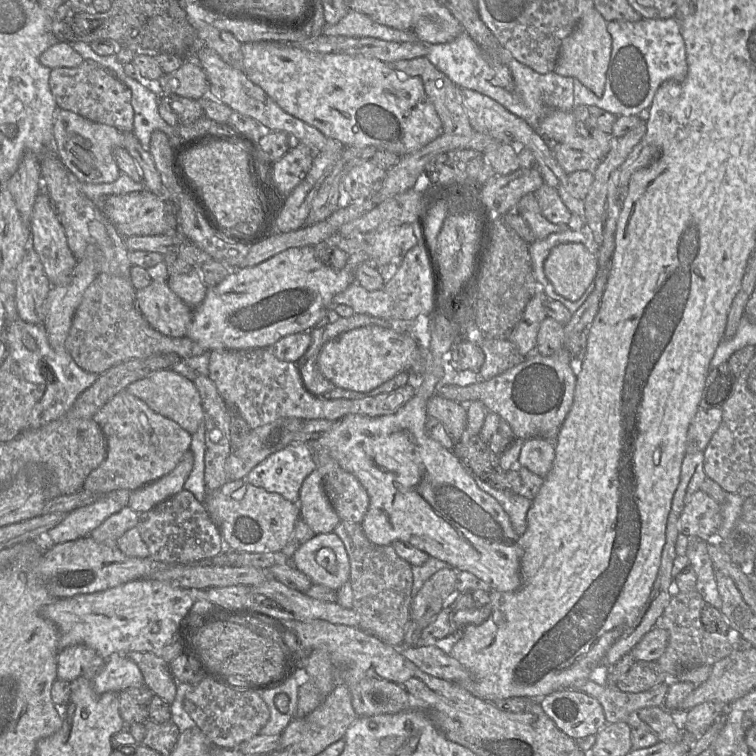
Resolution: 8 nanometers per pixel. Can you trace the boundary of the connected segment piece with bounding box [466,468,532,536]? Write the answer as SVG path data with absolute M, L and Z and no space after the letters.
M467 468L466 470L471 474L478 488L499 503L508 515L514 532L521 536L526 530L527 513L531 507L532 501L513 492L509 493L497 490L480 480Z

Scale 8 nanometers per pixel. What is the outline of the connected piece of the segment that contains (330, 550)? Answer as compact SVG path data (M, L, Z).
M333 531L315 534L303 543L293 556L293 566L306 574L313 584L324 585L336 591L350 580L350 563L345 546Z

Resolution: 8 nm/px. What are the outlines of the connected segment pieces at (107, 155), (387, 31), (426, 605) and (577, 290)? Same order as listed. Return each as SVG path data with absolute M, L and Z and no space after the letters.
M58 107L55 110L53 135L56 143L56 152L61 162L79 181L90 184L112 183L120 176L121 171L112 155L115 148L122 148L123 146L123 133L117 128L93 122L79 114Z
M349 10L349 12L334 25L325 24L322 35L347 37L372 37L393 42L419 41L413 32L398 30L372 20L369 16Z
M446 567L434 573L412 598L410 620L426 627L456 594L458 569Z
M580 243L556 245L544 261L544 273L556 293L570 301L581 298L597 271L597 256Z

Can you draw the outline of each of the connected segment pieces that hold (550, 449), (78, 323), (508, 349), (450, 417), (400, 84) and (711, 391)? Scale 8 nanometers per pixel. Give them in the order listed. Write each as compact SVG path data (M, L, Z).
M543 438L524 440L518 458L518 465L545 478L552 470L555 452L555 443L552 440Z
M99 273L84 293L74 314L65 348L80 368L98 375L131 359L160 354L176 354L187 359L206 351L188 336L172 338L152 328L137 307L136 290L130 278L108 273Z
M479 339L485 360L478 372L481 380L489 380L522 363L526 357L508 339Z
M434 394L426 403L426 411L428 417L433 417L442 423L454 442L460 440L467 425L466 405Z
M278 42L242 44L243 72L285 112L315 127L345 146L375 146L403 156L423 148L443 134L437 111L418 77L401 75L390 64L363 55L314 53Z
M728 361L710 369L699 403L699 409L721 408L731 396L737 376L732 372Z

